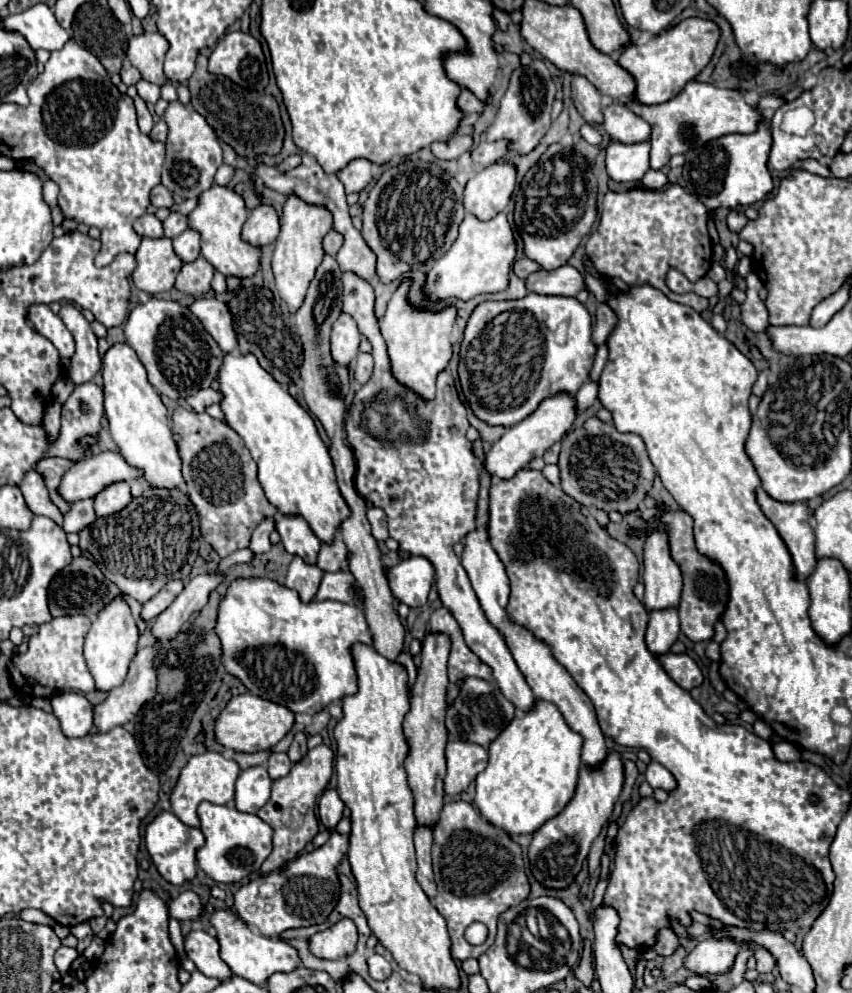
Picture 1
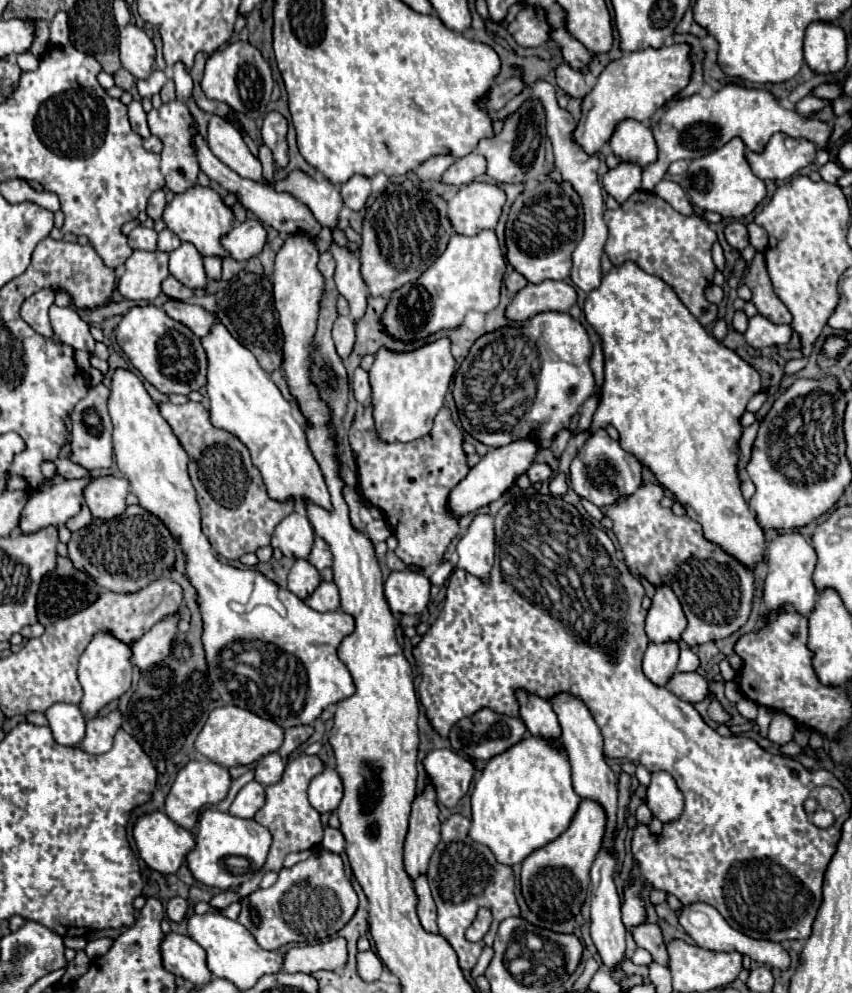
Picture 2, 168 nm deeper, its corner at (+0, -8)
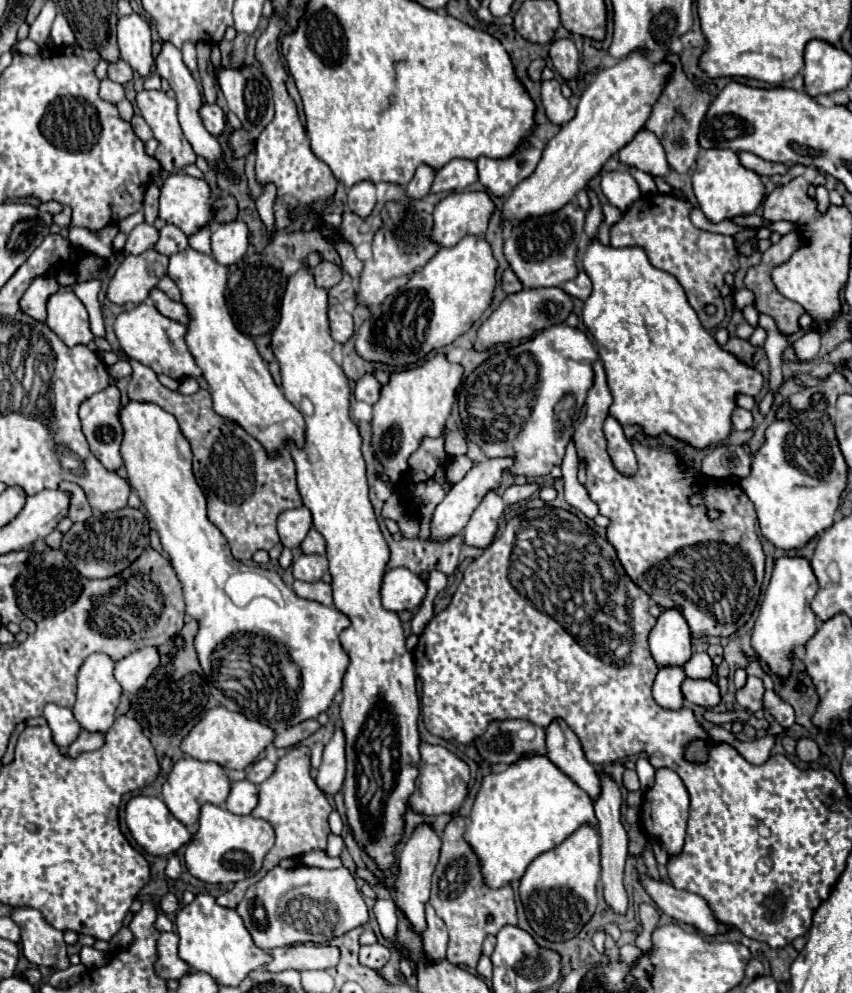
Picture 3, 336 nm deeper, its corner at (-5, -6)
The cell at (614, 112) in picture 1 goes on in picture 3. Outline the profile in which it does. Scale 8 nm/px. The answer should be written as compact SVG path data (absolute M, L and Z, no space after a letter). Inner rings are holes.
M640 130L632 142L628 142L620 152L620 162L626 166L634 166L650 176L666 176L670 170L666 162L664 148L660 140L650 130Z

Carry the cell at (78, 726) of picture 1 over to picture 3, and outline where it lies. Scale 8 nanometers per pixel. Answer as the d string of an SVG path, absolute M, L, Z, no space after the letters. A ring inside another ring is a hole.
M48 704L44 708L44 718L52 730L54 742L62 750L66 750L82 732L82 726L78 724L78 720L74 718L74 712L70 708L64 708L58 704Z

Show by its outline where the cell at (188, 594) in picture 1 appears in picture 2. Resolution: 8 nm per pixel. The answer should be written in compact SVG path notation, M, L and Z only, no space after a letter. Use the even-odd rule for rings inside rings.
M177 614L167 616L159 624L155 624L145 636L137 642L131 644L131 662L137 666L141 672L147 670L149 666L161 662L169 650L171 650L171 640L177 630Z

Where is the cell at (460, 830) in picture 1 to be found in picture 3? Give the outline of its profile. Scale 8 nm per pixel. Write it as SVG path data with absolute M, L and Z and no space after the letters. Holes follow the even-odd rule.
M456 816L452 822L448 822L448 826L442 832L442 850L432 876L430 904L434 906L436 914L444 920L450 932L446 960L456 966L466 966L474 970L482 956L484 938L488 934L496 934L506 924L516 924L518 916L516 916L512 886L506 884L502 888L490 888L484 882L480 858L476 856L472 846L464 840L464 828L466 828L466 818ZM488 914L494 916L490 924L486 922Z

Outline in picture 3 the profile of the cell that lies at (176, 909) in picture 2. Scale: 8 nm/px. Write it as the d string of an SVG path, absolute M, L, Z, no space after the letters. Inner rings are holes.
M166 894L166 896L162 898L162 902L160 902L160 910L166 912L168 916L176 914L178 908L180 908L180 902L178 902L178 898L176 898L174 894Z

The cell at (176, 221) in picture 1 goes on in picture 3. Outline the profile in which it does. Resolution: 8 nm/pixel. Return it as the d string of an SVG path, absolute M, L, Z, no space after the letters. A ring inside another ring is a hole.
M166 224L166 226L160 230L160 240L156 242L154 248L156 248L160 254L170 256L170 254L176 254L176 252L184 250L186 246L188 246L186 234L184 234L180 228L176 228L174 224Z

